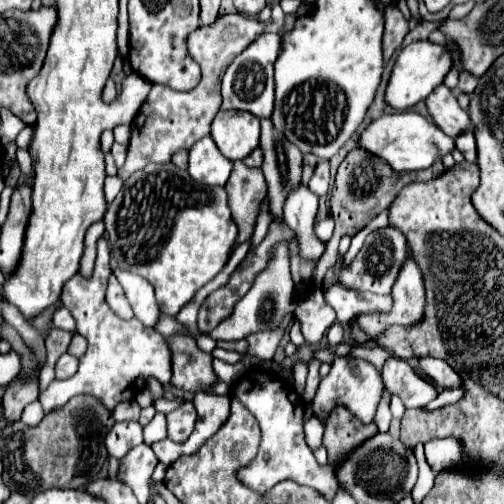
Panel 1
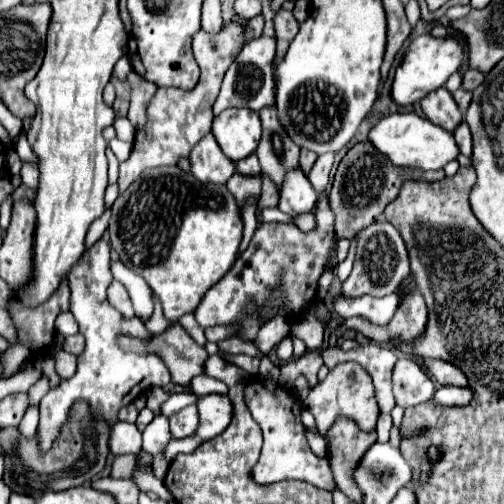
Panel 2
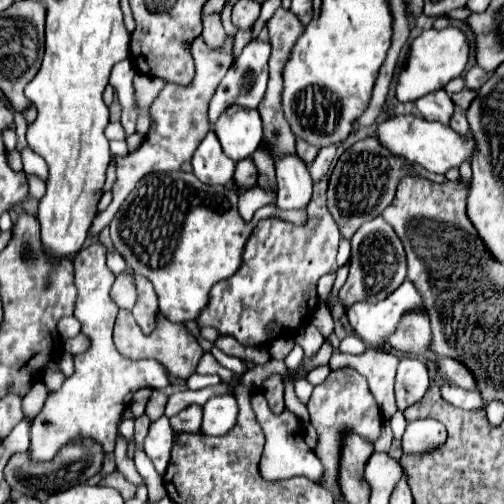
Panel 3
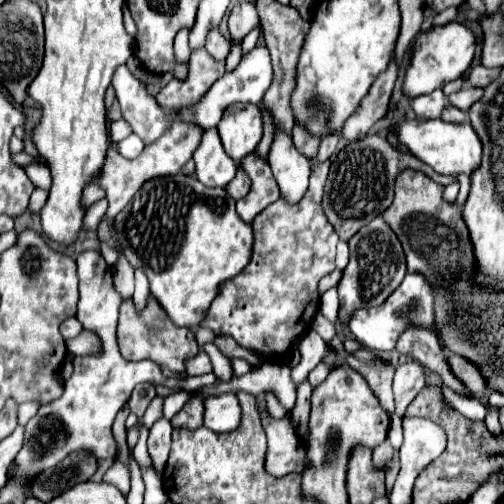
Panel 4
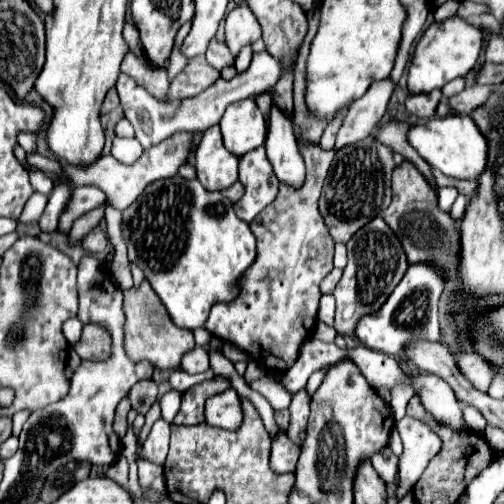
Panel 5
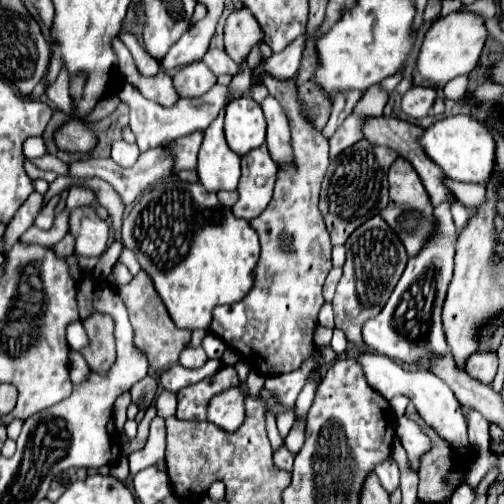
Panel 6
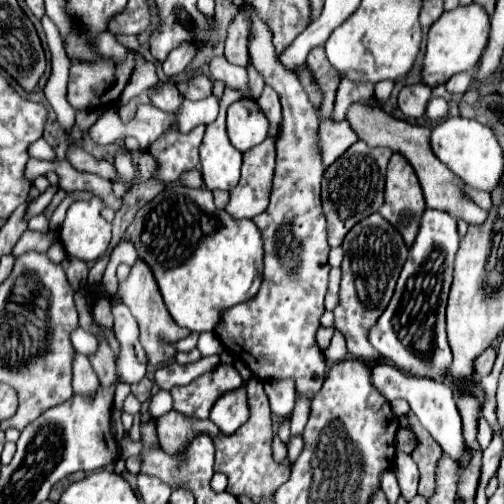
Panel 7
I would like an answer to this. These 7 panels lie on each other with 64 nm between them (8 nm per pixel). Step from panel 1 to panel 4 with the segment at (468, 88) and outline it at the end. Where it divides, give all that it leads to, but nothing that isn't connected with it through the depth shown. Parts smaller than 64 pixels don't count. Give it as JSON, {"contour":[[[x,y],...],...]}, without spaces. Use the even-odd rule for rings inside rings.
{"contour":[[[474,66],[470,70],[468,76],[468,84],[476,86],[476,88],[484,88],[488,86],[492,80],[496,80],[500,76],[500,68],[484,68],[484,66]]]}

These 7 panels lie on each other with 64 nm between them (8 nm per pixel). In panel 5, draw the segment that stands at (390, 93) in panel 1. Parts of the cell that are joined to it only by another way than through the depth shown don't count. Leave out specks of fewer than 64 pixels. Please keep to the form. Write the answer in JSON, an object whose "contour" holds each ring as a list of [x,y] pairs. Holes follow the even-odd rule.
{"contour":[[[458,16],[444,22],[434,22],[416,44],[408,72],[408,92],[410,94],[432,92],[436,88],[442,88],[454,78],[466,76],[474,68],[480,50],[482,50],[482,32],[476,26],[468,24]]]}

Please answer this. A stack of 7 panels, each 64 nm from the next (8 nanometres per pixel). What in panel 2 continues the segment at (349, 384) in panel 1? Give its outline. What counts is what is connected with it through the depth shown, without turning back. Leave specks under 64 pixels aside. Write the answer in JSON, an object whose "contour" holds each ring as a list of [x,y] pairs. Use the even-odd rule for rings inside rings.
{"contour":[[[344,362],[338,364],[336,368],[330,370],[330,374],[318,382],[318,386],[308,394],[308,398],[304,400],[306,410],[312,412],[312,416],[316,418],[318,424],[318,432],[324,436],[326,430],[332,426],[336,416],[348,416],[352,418],[362,430],[370,432],[376,428],[376,418],[380,414],[378,404],[376,404],[376,396],[374,396],[374,384],[370,374],[356,362]]]}

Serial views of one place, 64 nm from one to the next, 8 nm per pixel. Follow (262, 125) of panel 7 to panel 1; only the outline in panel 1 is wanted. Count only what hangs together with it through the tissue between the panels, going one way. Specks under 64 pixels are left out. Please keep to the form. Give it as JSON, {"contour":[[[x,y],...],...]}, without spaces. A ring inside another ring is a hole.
{"contour":[[[220,110],[212,122],[212,140],[228,160],[244,160],[260,142],[260,120],[250,112]]]}

